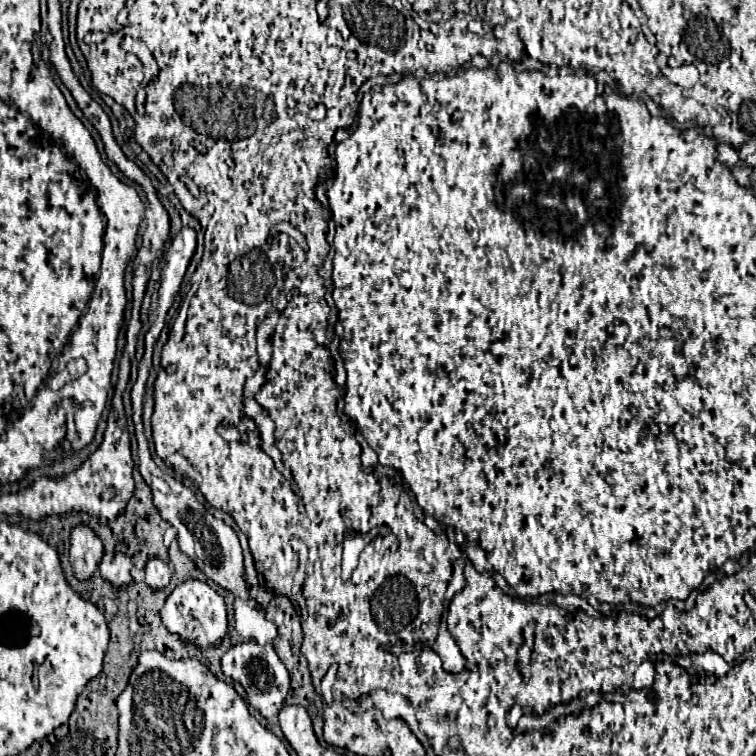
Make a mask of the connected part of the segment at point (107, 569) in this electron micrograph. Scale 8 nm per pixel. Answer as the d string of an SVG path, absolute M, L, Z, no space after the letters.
M106 553L102 563L100 563L100 577L114 587L126 587L132 583L132 561L126 555L116 555L116 553Z

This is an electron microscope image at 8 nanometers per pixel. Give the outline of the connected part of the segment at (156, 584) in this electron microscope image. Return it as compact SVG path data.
M152 557L146 563L146 579L144 581L146 581L146 585L150 589L160 591L160 589L168 587L170 585L170 577L172 577L172 569L170 569L168 563L164 563L164 561L156 559L156 557Z

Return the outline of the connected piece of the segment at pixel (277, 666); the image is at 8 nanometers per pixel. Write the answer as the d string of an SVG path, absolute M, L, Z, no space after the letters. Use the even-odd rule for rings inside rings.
M248 641L248 643L238 643L230 647L230 651L222 657L222 671L226 677L230 677L232 681L238 681L246 689L248 703L256 711L260 711L262 717L272 717L280 713L290 689L290 675L272 645L262 647L256 641Z

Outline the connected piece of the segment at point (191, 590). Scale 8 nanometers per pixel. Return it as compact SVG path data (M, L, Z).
M188 579L186 583L178 585L170 597L166 599L164 609L160 611L162 615L162 623L164 627L178 635L184 643L192 643L198 649L206 649L206 647L216 647L224 635L228 633L228 611L226 611L226 603L224 599L204 581L196 581L196 579Z

